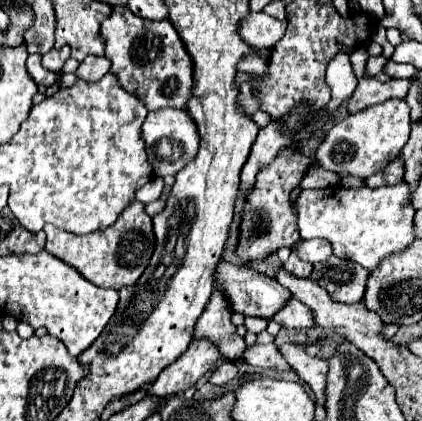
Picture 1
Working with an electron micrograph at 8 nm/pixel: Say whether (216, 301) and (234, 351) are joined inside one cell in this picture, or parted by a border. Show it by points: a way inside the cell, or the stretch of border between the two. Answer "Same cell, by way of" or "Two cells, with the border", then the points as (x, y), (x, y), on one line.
Same cell, by way of (221, 331)

